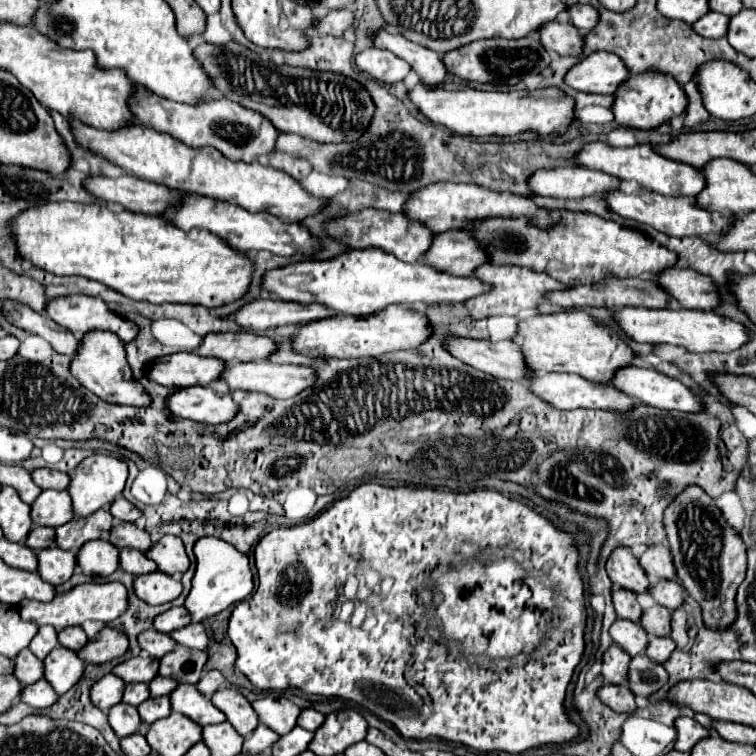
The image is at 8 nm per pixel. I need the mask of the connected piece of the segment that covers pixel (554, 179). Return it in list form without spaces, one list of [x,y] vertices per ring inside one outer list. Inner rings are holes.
[[[574,166],[536,170],[528,178],[528,188],[538,196],[554,198],[582,198],[592,194],[604,194],[604,190],[618,188],[618,180],[608,178],[596,170],[584,170]]]

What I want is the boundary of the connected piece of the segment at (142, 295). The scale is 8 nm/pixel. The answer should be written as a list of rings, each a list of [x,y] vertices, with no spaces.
[[[44,202],[20,212],[10,226],[18,256],[24,262],[56,276],[84,276],[124,294],[130,300],[144,300],[152,304],[180,302],[218,308],[238,300],[246,292],[254,270],[252,262],[246,262],[240,252],[230,248],[224,240],[208,230],[192,228],[184,232],[160,216],[134,214],[128,210],[114,212],[106,204]]]

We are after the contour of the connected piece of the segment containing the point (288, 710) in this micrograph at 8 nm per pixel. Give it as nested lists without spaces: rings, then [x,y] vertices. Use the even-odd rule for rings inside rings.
[[[266,696],[266,698],[254,700],[252,708],[256,710],[258,720],[280,736],[288,734],[296,726],[296,718],[300,714],[300,708],[286,698]]]

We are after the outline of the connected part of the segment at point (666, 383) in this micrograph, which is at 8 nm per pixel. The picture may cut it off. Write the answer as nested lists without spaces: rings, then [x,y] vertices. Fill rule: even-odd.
[[[630,364],[616,370],[612,376],[612,386],[654,408],[680,412],[696,412],[702,408],[698,396],[694,396],[684,384],[644,366]]]

